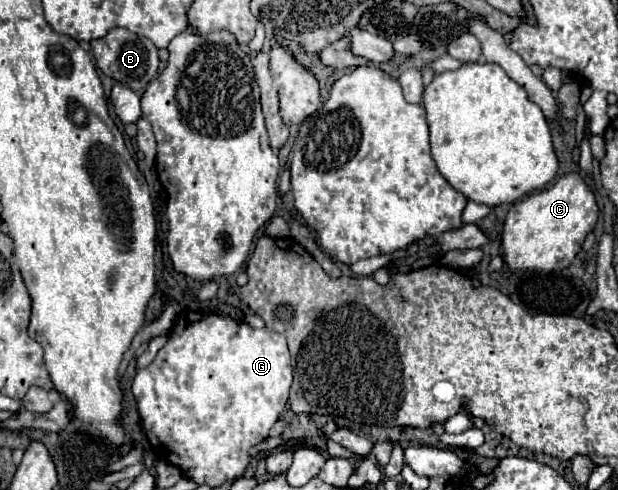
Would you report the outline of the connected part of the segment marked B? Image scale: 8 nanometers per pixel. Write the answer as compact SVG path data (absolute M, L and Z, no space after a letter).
M112 28L106 36L90 40L90 46L98 68L116 82L132 88L136 94L142 94L148 82L158 76L158 48L148 38L138 36L126 28Z

